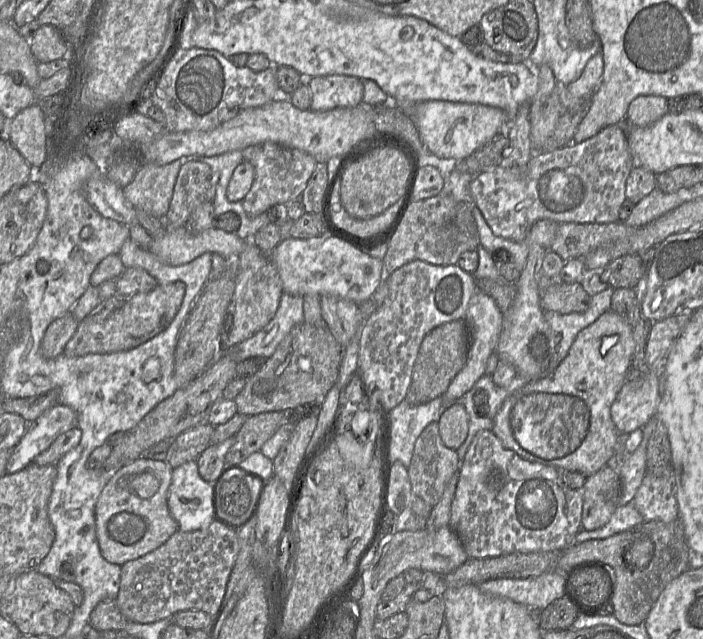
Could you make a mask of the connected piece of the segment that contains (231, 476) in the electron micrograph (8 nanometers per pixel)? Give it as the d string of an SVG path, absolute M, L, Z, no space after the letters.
M238 466L226 469L214 484L216 519L241 523L252 517L264 485L260 477Z

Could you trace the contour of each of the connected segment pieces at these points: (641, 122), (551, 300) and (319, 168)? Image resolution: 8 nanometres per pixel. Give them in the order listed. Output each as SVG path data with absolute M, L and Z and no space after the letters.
M641 95L629 104L626 121L631 126L645 127L655 123L668 112L667 98L656 95Z
M558 281L543 291L541 306L543 310L560 314L585 312L592 296L579 283Z
M318 162L300 197L307 213L319 214L324 211L332 181L333 178L329 179L328 176L327 164Z

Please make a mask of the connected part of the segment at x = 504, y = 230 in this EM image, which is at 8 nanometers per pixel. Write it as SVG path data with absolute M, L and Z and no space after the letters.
M622 123L602 128L596 135L581 143L569 143L531 157L524 173L503 167L478 173L470 184L473 200L495 235L516 242L526 239L531 227L539 220L557 223L613 223L620 221L619 211L626 200L626 182L635 160Z

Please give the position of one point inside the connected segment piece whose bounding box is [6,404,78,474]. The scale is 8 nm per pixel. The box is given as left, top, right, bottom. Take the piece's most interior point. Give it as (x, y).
(60, 418)

